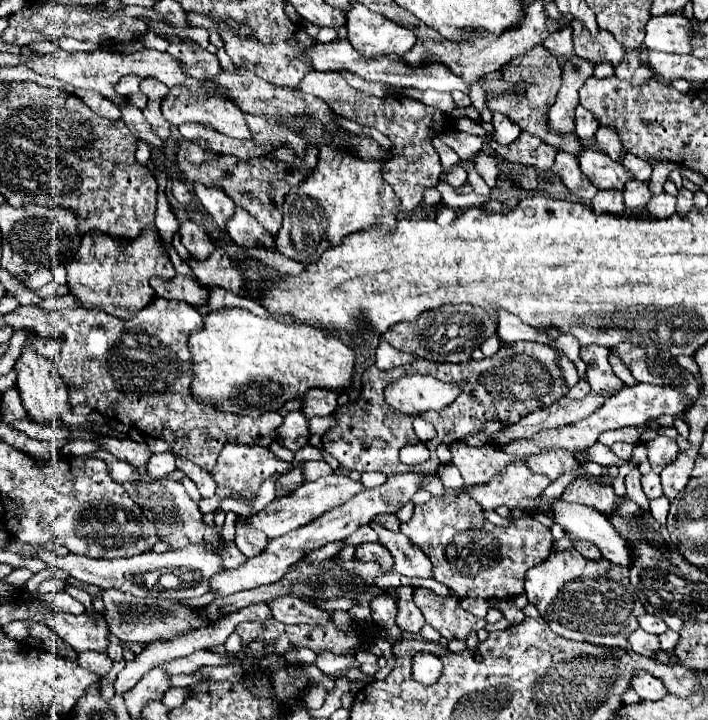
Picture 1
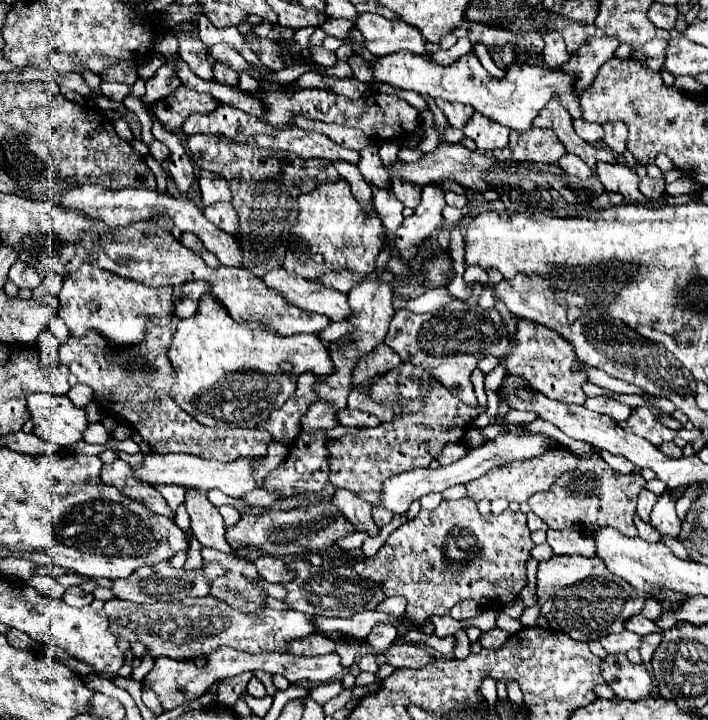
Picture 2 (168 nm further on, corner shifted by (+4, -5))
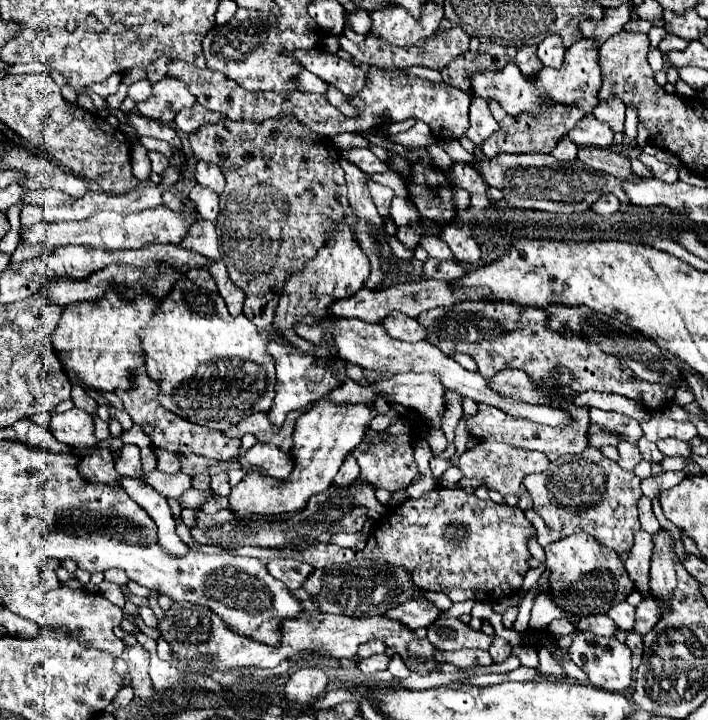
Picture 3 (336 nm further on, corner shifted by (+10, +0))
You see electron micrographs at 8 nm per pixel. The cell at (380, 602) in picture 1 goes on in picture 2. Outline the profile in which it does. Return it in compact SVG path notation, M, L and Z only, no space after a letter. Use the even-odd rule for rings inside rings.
M378 623L372 629L372 633L368 635L368 645L372 649L376 649L378 653L384 653L396 641L396 637L398 637L398 631L396 631L394 625L390 625L390 623Z

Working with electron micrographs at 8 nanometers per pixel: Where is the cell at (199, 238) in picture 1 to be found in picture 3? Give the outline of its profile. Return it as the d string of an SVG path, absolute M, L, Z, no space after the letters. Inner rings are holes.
M198 220L196 224L190 226L188 236L180 242L180 246L188 246L202 256L208 256L210 260L220 260L220 250L218 250L218 236L216 228L212 222Z

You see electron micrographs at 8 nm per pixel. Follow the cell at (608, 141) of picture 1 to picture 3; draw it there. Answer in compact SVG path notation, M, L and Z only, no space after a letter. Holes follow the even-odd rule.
M616 96L600 100L598 106L594 108L594 116L600 122L606 122L608 126L612 126L614 132L624 130L624 112L626 112L626 104Z

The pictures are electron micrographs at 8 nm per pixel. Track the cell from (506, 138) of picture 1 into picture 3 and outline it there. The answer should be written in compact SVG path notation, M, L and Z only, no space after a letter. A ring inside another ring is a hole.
M472 98L470 128L466 132L466 138L470 138L476 146L480 146L496 130L498 130L498 122L492 118L486 100L484 98Z

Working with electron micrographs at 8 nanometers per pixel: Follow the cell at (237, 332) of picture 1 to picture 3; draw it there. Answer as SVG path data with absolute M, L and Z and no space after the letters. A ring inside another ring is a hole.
M180 280L174 284L170 294L156 308L148 326L138 332L138 338L146 358L146 372L152 380L160 384L158 402L168 412L174 412L176 416L186 418L188 422L196 422L200 426L208 426L220 432L228 430L230 426L238 424L254 412L268 412L268 406L272 406L274 398L276 370L274 358L268 354L266 345L274 340L282 344L291 344L283 338L278 338L274 332L260 334L246 316L232 318L220 294L202 290L190 280Z

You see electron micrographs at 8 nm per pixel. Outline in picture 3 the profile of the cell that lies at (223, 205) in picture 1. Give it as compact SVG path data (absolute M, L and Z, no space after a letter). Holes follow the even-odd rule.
M198 162L196 180L198 180L200 186L212 188L216 194L220 194L224 190L224 186L226 186L222 170L216 164L210 164L210 162Z

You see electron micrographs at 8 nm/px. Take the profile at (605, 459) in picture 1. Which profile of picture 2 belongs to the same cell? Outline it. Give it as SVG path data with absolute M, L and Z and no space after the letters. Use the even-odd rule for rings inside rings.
M560 447L560 449L554 449L554 451L546 453L546 455L540 455L538 459L526 459L526 463L510 463L506 467L494 467L494 471L488 471L482 477L466 483L466 491L468 491L468 497L474 503L480 503L482 499L494 501L498 497L502 497L502 499L506 499L510 503L512 501L514 503L524 503L530 495L534 495L538 491L548 491L558 477L562 477L568 471L574 471L576 465L582 459L588 459L592 455L600 455L600 451L596 447L592 447L588 453L576 455L572 449Z

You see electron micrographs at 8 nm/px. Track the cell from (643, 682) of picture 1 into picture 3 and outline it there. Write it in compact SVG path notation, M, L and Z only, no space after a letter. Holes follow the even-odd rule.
M580 632L580 636L572 640L568 648L568 656L576 666L580 666L586 672L594 688L606 692L624 692L632 682L632 662L630 662L632 652L626 644L618 642L616 638L602 638L602 636L594 636L592 632Z

